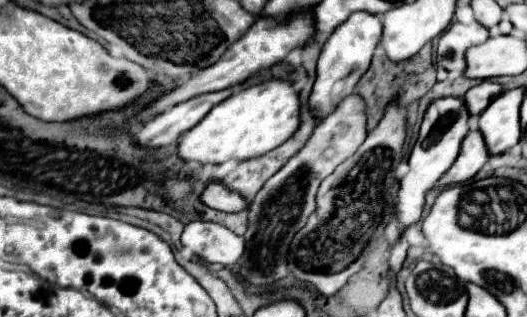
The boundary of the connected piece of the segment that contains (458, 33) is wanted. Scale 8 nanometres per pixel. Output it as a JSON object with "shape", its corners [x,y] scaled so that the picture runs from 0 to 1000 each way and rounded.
{"shape":[[[898,66],[894,79],[860,73],[833,117],[833,136],[829,136],[829,205],[848,218],[848,224],[863,224],[871,237],[882,230],[882,218],[886,218],[882,161],[890,148],[898,148],[898,142],[920,136],[924,117],[928,117],[928,98],[917,79],[909,79],[905,66]]]}

